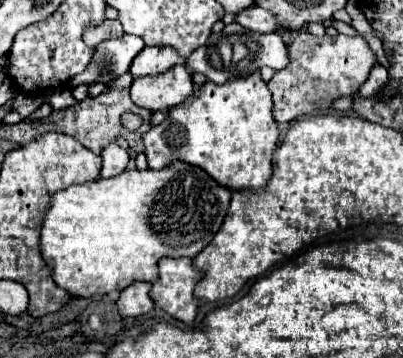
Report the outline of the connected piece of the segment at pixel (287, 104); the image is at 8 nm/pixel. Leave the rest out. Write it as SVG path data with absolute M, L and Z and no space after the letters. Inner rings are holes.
M298 32L296 40L288 46L290 64L276 72L268 82L268 90L274 98L274 118L276 122L292 122L304 114L326 110L336 98L352 96L368 80L376 56L370 50L368 42L356 36L312 36L308 32Z

